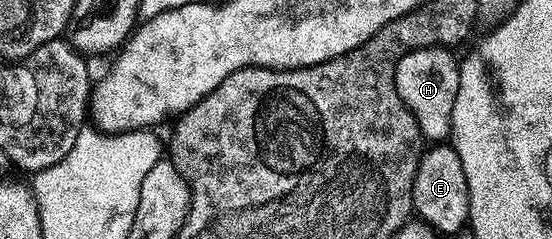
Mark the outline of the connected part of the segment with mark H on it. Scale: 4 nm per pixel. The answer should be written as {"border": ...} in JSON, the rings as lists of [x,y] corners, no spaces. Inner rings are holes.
{"border":[[[435,46],[417,48],[400,58],[396,66],[394,81],[396,90],[408,106],[408,110],[416,118],[422,131],[422,139],[426,142],[446,142],[450,140],[452,126],[452,106],[456,106],[456,90],[460,86],[458,73],[459,61],[449,47]]]}

